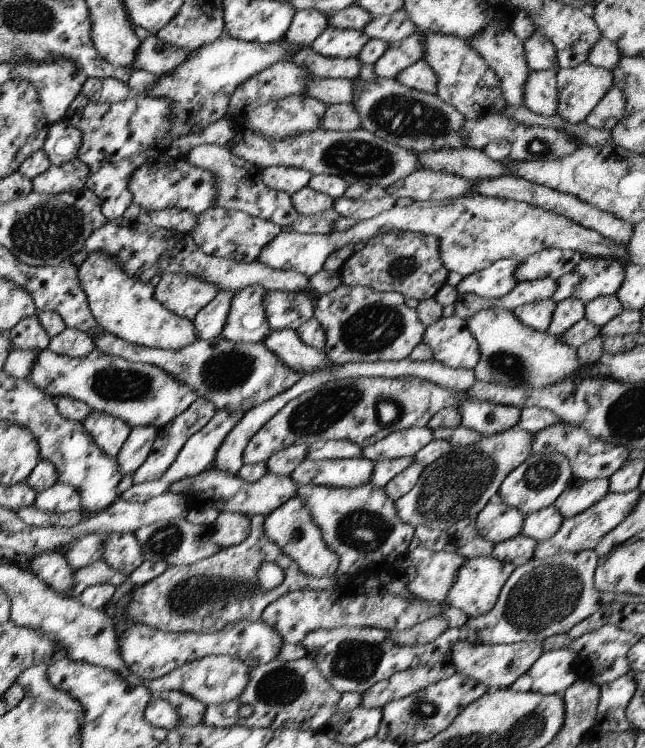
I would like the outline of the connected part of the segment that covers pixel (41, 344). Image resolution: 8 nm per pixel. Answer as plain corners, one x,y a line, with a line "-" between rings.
36,314
31,318
21,318
7,334
13,349
34,350
36,353
44,350
50,340
39,326

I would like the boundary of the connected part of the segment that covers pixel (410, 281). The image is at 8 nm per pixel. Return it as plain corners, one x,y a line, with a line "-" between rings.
391,231
369,238
339,270
344,286
367,287
377,292
396,291
404,298
417,301
434,297
446,284
447,274
439,258
437,238
412,231

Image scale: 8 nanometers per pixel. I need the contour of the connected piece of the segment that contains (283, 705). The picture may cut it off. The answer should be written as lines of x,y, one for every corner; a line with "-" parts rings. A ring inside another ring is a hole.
307,656
293,661
274,659
263,665
248,667
248,682
243,691
231,701
217,705
207,705
203,712
202,724
224,728
229,726
245,726
248,728
265,728
275,732
283,728
300,729
303,731
320,732
336,713
347,713
360,706
363,693
343,692
334,690
327,679
314,666
313,660
-
249,706
251,714
247,718
239,718
239,709

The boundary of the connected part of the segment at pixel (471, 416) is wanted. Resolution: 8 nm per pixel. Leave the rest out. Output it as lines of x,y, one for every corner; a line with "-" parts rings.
465,400
457,408
460,413
460,425
480,436
501,434
515,427
520,418
519,408
487,401

